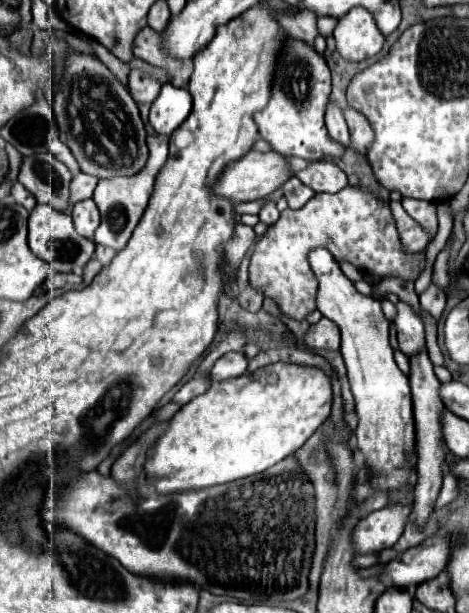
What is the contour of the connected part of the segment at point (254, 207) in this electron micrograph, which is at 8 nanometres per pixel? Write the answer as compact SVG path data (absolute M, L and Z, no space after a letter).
M258 201L240 203L236 205L235 210L239 220L243 214L258 214L261 210L261 205Z

